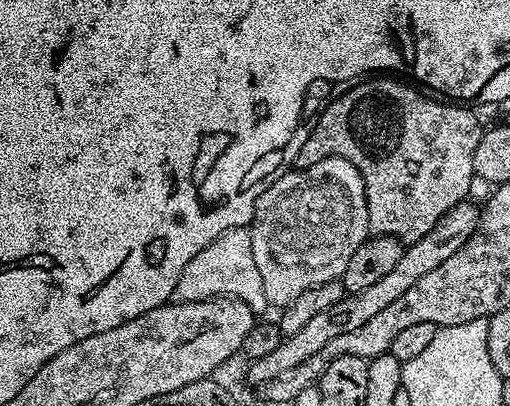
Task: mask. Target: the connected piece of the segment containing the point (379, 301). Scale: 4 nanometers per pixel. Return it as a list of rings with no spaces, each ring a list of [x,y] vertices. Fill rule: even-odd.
[[[469,199],[458,202],[456,207],[452,207],[439,219],[436,227],[432,227],[432,231],[428,231],[428,235],[424,235],[419,241],[409,242],[403,248],[400,263],[396,263],[396,267],[392,267],[392,272],[384,275],[384,279],[372,283],[372,287],[364,287],[364,291],[347,293],[340,299],[340,303],[332,303],[328,311],[319,311],[307,325],[296,331],[296,335],[283,336],[280,347],[276,347],[272,355],[264,355],[264,359],[249,362],[247,379],[258,387],[264,387],[272,378],[283,377],[292,371],[292,367],[300,367],[300,363],[312,359],[312,355],[316,355],[316,351],[320,351],[320,347],[324,347],[330,340],[336,339],[336,335],[348,335],[348,331],[356,331],[356,327],[368,323],[368,319],[372,319],[379,311],[384,311],[384,307],[400,299],[400,295],[404,295],[408,287],[412,287],[424,275],[428,275],[428,271],[440,267],[440,263],[448,259],[448,255],[456,252],[477,231],[479,220],[480,209],[475,202]]]

